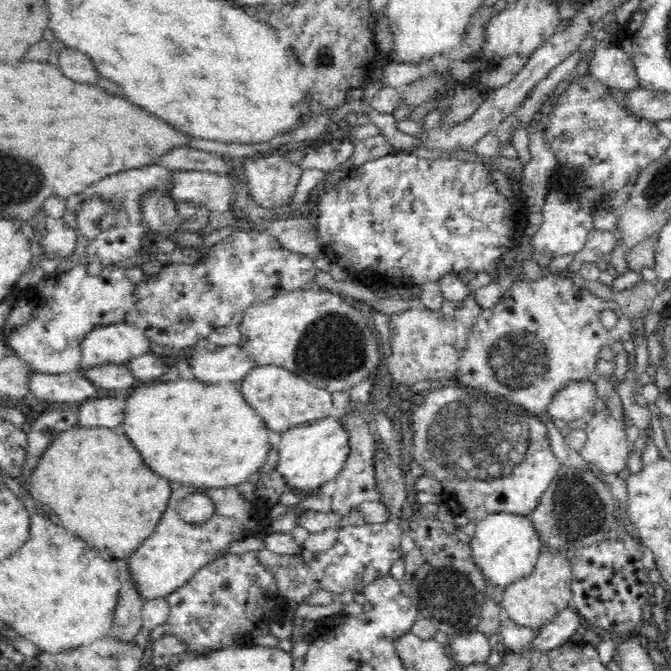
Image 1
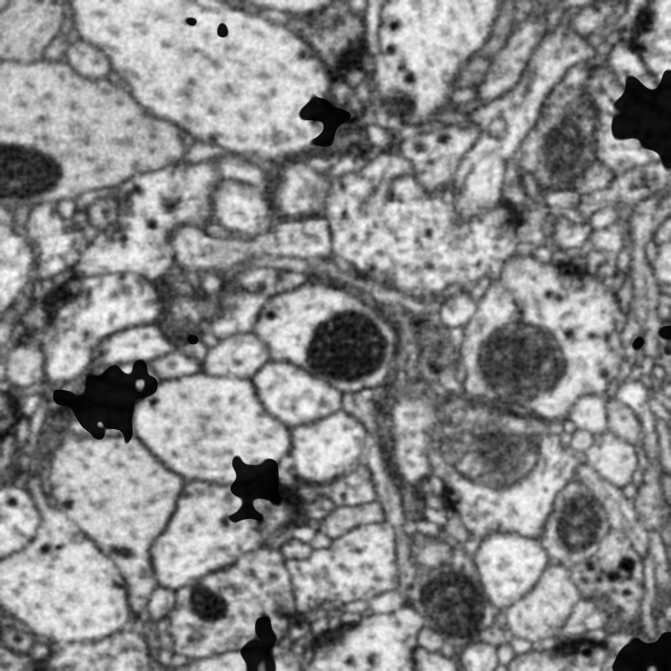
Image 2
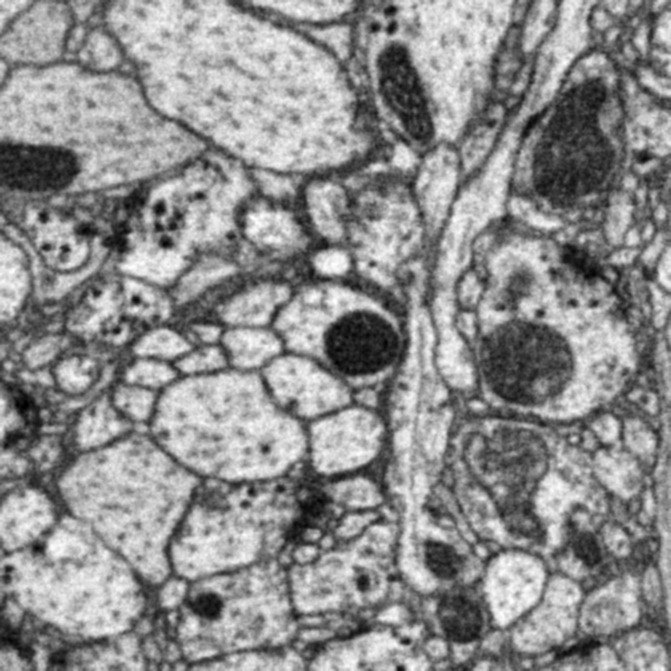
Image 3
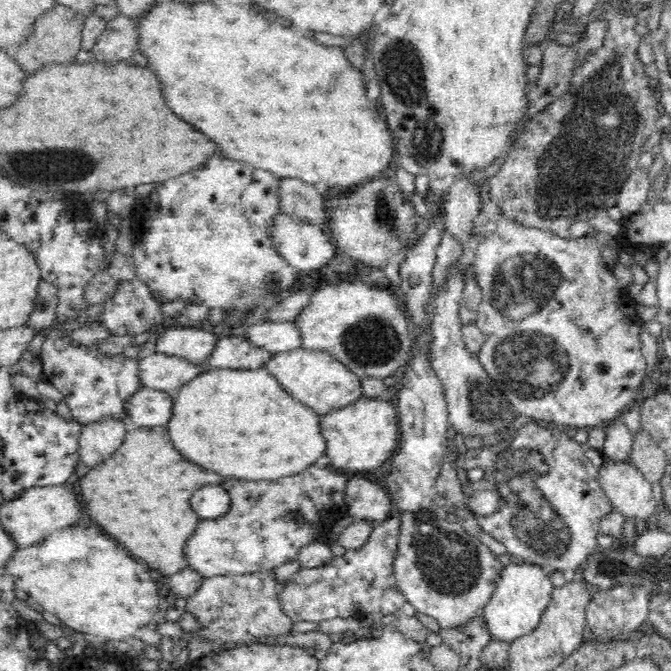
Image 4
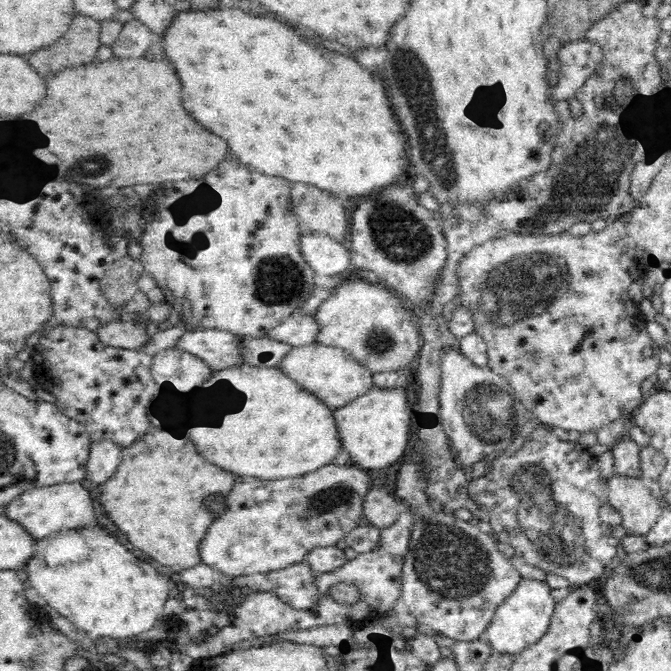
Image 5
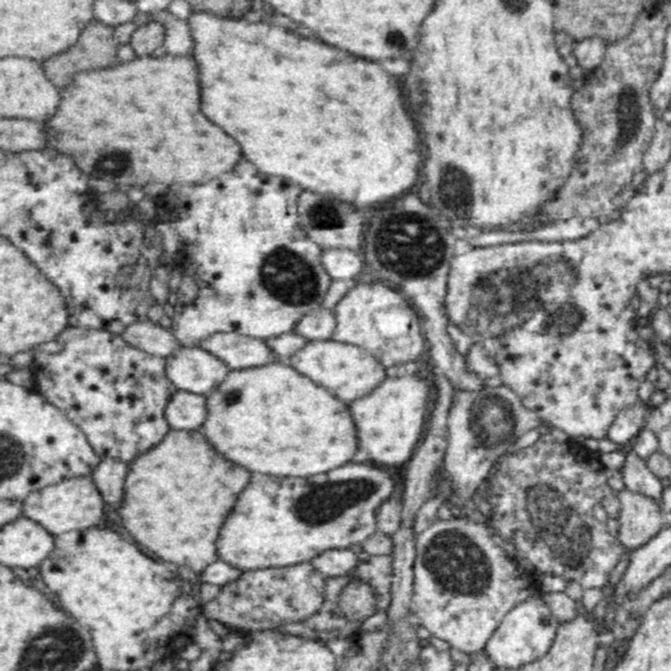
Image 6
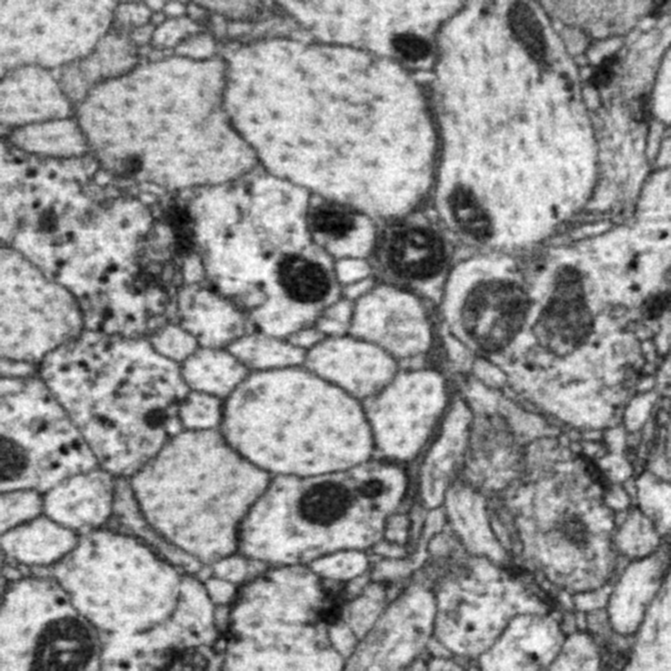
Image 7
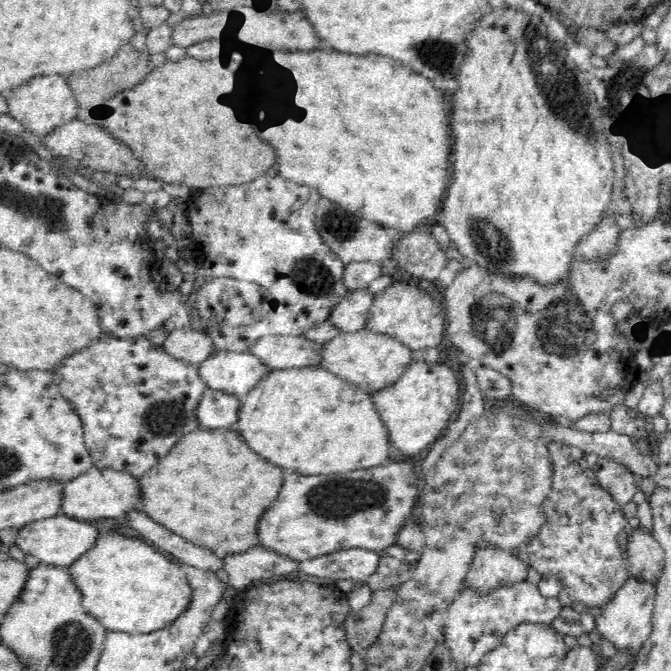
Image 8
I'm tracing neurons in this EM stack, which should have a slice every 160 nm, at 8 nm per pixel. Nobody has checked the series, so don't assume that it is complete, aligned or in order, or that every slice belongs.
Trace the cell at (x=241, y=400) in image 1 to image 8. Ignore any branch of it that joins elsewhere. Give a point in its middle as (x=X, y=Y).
(x=307, y=420)

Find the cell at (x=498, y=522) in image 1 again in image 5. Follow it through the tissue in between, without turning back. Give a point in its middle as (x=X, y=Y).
(x=525, y=619)

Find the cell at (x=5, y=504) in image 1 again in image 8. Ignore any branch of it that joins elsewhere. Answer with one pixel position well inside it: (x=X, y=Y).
(x=101, y=493)

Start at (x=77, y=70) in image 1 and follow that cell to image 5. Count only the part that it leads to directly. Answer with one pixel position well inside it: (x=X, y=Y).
(x=136, y=38)

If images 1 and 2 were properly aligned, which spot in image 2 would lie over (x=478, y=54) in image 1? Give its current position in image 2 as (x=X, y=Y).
(x=478, y=54)

